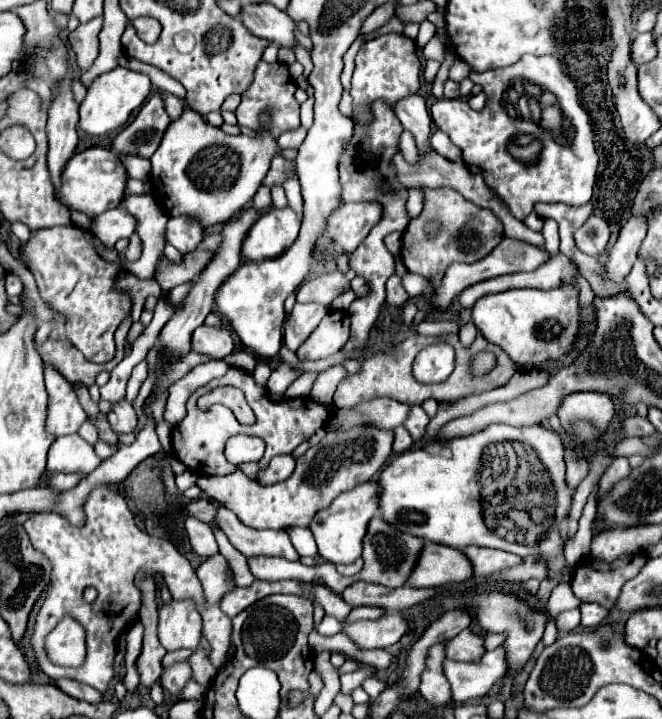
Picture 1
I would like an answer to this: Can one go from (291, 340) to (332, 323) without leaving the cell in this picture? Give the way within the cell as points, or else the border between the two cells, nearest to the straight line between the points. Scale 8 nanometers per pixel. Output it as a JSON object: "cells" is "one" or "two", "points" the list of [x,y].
{"cells":"two","points":[[295,352],[312,334],[312,331],[318,327],[320,321],[328,314],[328,311],[331,310]]}

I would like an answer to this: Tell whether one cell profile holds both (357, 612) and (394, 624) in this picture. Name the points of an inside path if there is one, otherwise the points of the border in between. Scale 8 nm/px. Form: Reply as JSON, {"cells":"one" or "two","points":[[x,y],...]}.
{"cells":"two","points":[[348,621],[377,621],[378,619],[381,619],[382,617],[384,617],[384,615],[387,615],[388,613]]}

